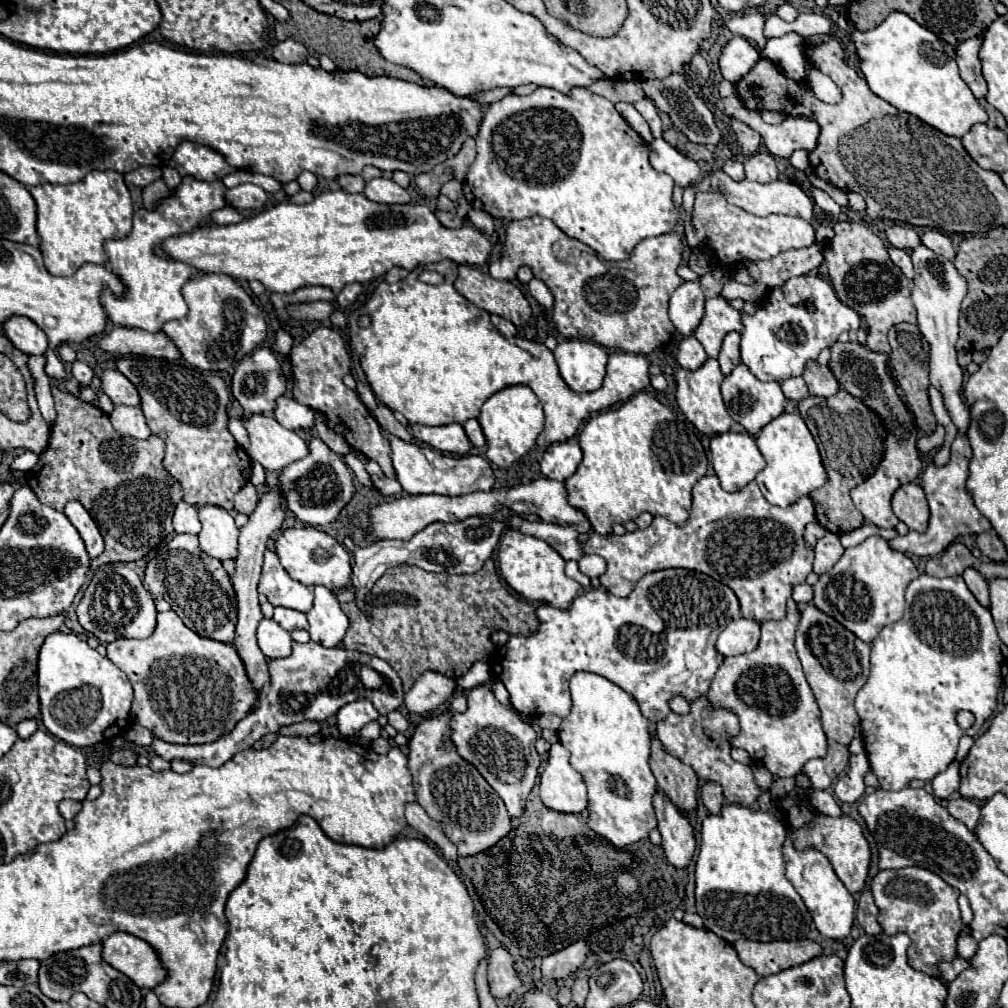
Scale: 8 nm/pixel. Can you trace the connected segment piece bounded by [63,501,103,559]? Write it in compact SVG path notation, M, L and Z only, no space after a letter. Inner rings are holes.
M69 501L63 509L63 513L69 517L73 527L79 531L81 539L85 541L85 549L89 557L99 557L103 553L103 537L95 525L95 521L89 517L85 507L79 501Z

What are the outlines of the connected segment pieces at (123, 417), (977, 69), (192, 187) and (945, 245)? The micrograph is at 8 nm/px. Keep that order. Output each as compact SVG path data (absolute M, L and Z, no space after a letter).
M117 405L109 413L113 429L121 437L133 437L133 439L147 439L151 435L151 429L145 423L141 407L127 407L127 405Z
M977 35L969 41L963 41L957 47L957 65L961 71L961 79L967 83L967 87L973 91L977 99L987 95L987 83L981 75L981 63L979 63L979 49L983 43L983 35Z
M183 177L183 183L173 191L169 199L159 201L159 207L155 211L135 211L133 231L127 237L105 241L105 253L109 255L111 271L121 279L125 287L123 295L115 295L107 287L101 293L101 305L113 325L159 333L165 321L185 317L187 305L181 295L181 287L185 281L197 275L197 269L179 261L167 261L163 257L157 257L153 255L153 247L163 243L171 235L189 233L197 229L197 225L207 225L211 221L209 215L227 205L225 191L227 189L221 181L203 183L193 177Z
M927 231L927 233L921 237L921 241L923 241L929 249L933 249L935 253L939 253L939 255L943 255L943 257L947 257L947 259L953 259L953 257L955 257L955 249L953 249L953 245L951 245L951 239L949 239L947 235L939 233L939 231Z

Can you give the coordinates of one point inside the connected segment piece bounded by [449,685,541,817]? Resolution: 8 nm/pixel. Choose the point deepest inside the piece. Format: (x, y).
(498, 744)

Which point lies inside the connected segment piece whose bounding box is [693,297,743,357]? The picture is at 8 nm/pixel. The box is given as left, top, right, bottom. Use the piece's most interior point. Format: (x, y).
(720, 318)

